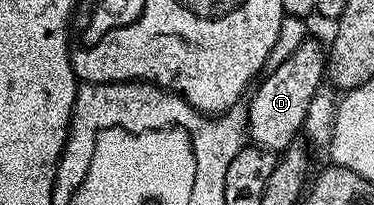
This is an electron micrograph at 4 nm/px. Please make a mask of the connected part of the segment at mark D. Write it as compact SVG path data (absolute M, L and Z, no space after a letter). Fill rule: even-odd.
M303 42L271 75L268 73L254 87L255 95L254 90L250 95L251 106L246 109L247 130L254 145L272 152L282 152L298 139L295 137L300 137L309 104L319 87L324 85L326 68L324 43L322 46L319 42Z

